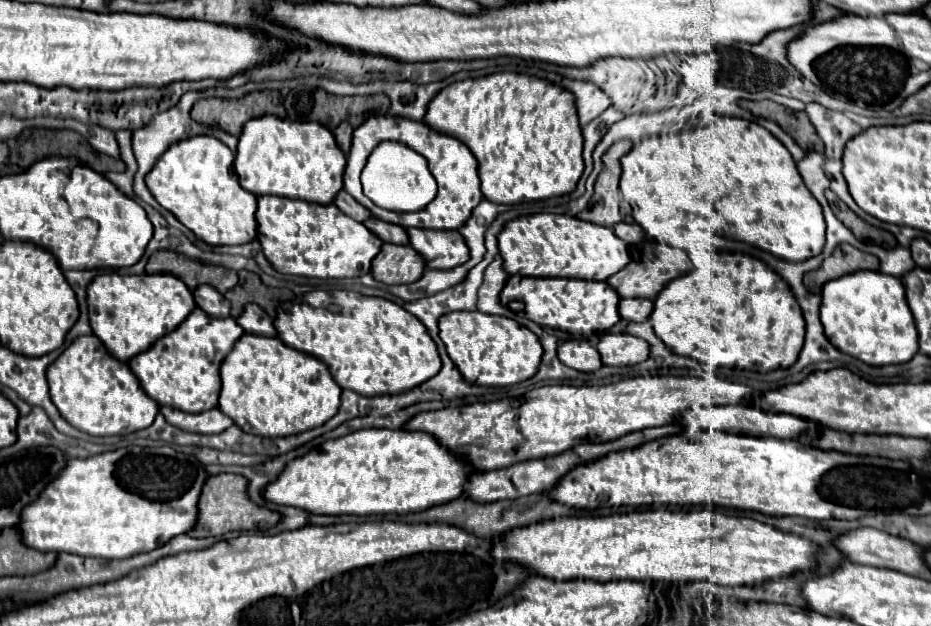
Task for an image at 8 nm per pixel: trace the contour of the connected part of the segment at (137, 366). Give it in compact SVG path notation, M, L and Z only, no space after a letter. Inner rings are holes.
M195 308L181 326L159 338L147 352L129 360L131 370L139 376L143 390L159 402L183 412L205 412L217 406L221 378L219 366L245 330L235 318L211 318L201 308Z

